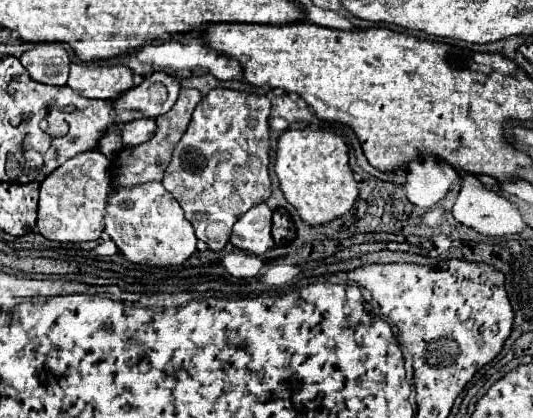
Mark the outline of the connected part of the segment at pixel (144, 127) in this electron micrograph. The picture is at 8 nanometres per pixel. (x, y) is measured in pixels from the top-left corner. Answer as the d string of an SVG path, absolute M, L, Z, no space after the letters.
M154 118L132 120L132 122L124 124L122 142L124 142L124 146L138 146L138 144L150 140L154 130L156 130L156 120Z

